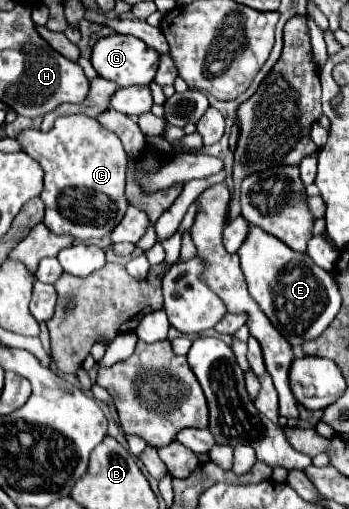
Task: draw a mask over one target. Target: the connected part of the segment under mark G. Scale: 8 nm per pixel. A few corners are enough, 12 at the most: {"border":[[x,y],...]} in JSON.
{"border":[[124,34],[100,38],[94,70],[118,86],[150,84],[158,52]]}

